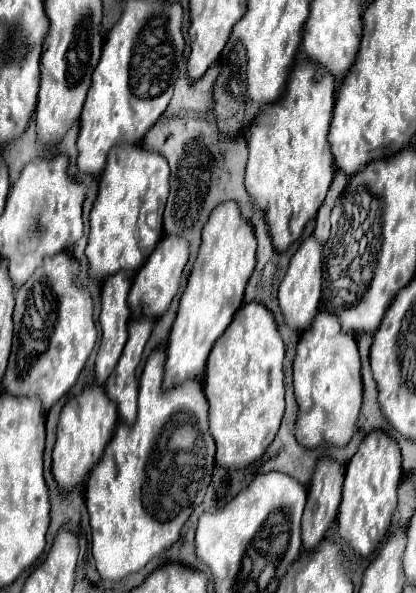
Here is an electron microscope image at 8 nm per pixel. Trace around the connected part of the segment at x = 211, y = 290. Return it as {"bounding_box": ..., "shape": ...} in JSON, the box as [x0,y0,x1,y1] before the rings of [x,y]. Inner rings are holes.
{"bounding_box":[163,200,257,390],"shape":[[[229,200],[219,204],[205,224],[199,256],[189,274],[187,288],[179,300],[177,318],[169,334],[163,380],[165,390],[183,384],[189,378],[203,376],[213,344],[227,330],[237,308],[243,304],[243,292],[255,268],[255,250],[257,240],[253,226],[249,226],[249,222],[241,216],[237,202]]]}

